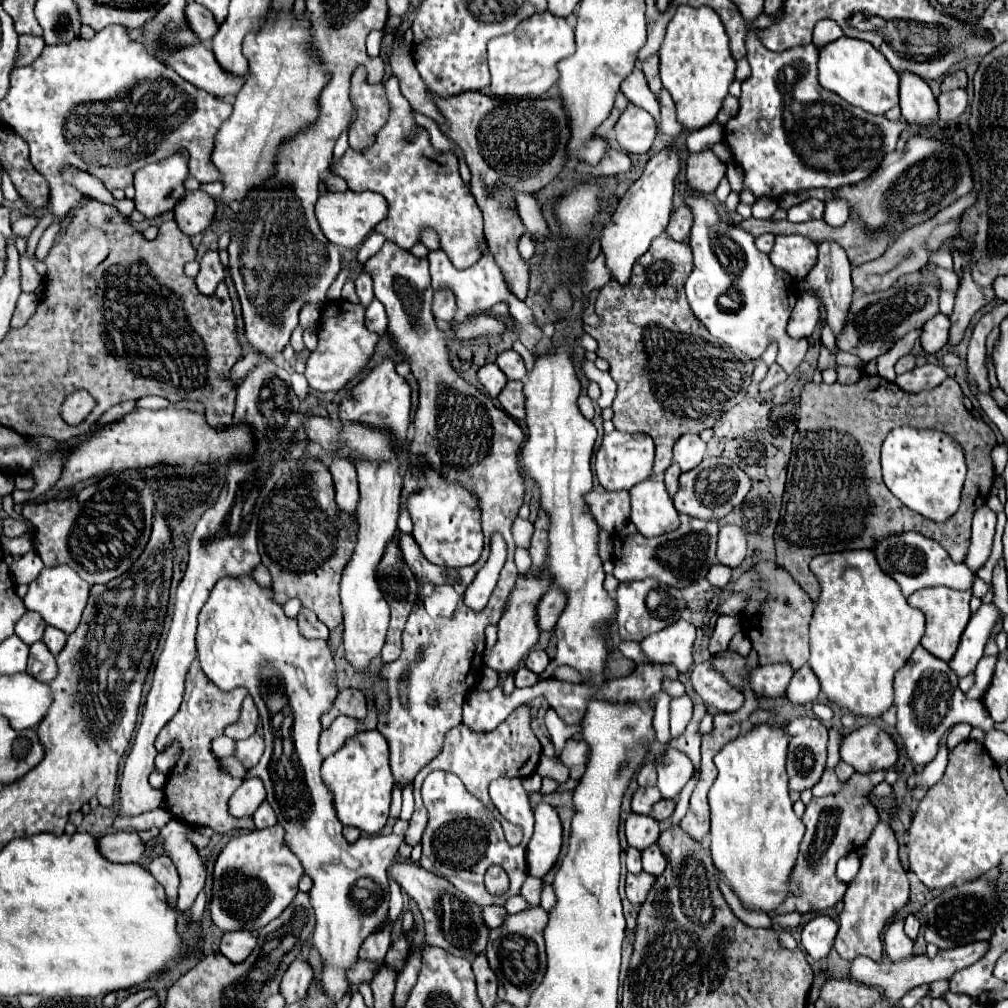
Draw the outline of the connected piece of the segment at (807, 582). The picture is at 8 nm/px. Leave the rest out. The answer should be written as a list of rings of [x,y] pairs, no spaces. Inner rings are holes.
[[[861,374],[861,378],[855,384],[835,382],[831,386],[825,386],[825,384],[807,382],[801,390],[799,424],[797,424],[797,432],[793,434],[793,454],[791,454],[791,460],[787,466],[787,486],[785,486],[785,494],[783,494],[781,520],[775,530],[777,564],[781,568],[785,568],[801,584],[801,588],[815,600],[819,596],[819,584],[817,584],[817,578],[813,576],[813,572],[809,570],[809,562],[813,560],[813,556],[827,554],[827,552],[841,552],[841,550],[857,550],[857,548],[873,550],[877,546],[877,542],[881,542],[881,538],[889,538],[889,534],[919,532],[919,534],[939,542],[955,562],[963,562],[969,552],[969,544],[971,544],[973,512],[981,504],[987,502],[987,494],[993,486],[995,470],[993,470],[993,462],[991,462],[989,454],[995,444],[997,444],[997,440],[995,440],[993,430],[981,418],[975,418],[965,408],[963,392],[953,378],[945,378],[943,384],[939,384],[937,388],[919,392],[919,394],[903,392],[897,384],[893,384],[881,376],[869,376],[869,374]],[[897,426],[943,430],[949,436],[957,438],[957,442],[965,450],[969,472],[967,472],[967,480],[965,480],[963,494],[961,494],[961,506],[943,524],[937,524],[937,522],[909,510],[883,484],[879,450],[881,450],[885,436]]]

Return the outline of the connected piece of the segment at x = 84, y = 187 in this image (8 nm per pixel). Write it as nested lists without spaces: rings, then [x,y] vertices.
[[[65,170],[65,180],[67,182],[71,182],[75,188],[79,188],[81,192],[85,192],[87,196],[91,196],[91,198],[95,198],[95,200],[105,200],[105,198],[113,198],[107,190],[105,190],[105,186],[103,186],[103,182],[101,180],[97,180],[95,176],[91,176],[91,174],[87,174],[87,172],[73,172],[73,170]]]

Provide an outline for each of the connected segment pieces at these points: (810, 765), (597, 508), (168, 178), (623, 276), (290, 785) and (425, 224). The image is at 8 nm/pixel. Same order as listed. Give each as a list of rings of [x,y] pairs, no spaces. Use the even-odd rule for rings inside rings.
[[[797,718],[783,728],[791,736],[787,756],[789,790],[813,788],[825,770],[827,728],[817,718]]]
[[[625,490],[621,492],[589,492],[585,494],[585,502],[589,506],[589,512],[593,514],[593,520],[601,530],[617,532],[621,530],[629,520],[629,494]]]
[[[177,152],[155,164],[147,164],[135,174],[135,208],[145,218],[161,216],[173,210],[175,202],[185,196],[183,180],[189,176],[187,154]]]
[[[667,148],[659,152],[655,158],[649,160],[649,164],[643,170],[643,176],[629,186],[625,196],[619,200],[619,206],[611,218],[611,222],[603,228],[601,236],[601,252],[605,256],[605,266],[613,280],[619,284],[627,284],[631,278],[631,268],[637,258],[641,258],[649,246],[651,240],[657,238],[669,222],[669,214],[673,210],[673,182],[679,172],[679,154],[673,148]]]
[[[225,576],[219,578],[207,604],[199,614],[199,628],[197,628],[197,658],[205,676],[219,686],[221,690],[229,692],[233,688],[247,688],[251,698],[255,700],[261,724],[263,724],[263,738],[265,738],[265,752],[257,766],[247,770],[245,778],[261,778],[267,790],[267,802],[273,806],[277,814],[277,822],[285,828],[285,844],[289,850],[301,860],[305,874],[313,880],[313,888],[309,890],[309,900],[317,916],[315,932],[313,932],[313,946],[319,950],[323,958],[323,972],[321,984],[323,990],[329,994],[333,1002],[339,1002],[349,988],[345,978],[347,968],[351,968],[357,960],[359,946],[367,936],[373,934],[377,926],[383,924],[389,908],[389,884],[387,884],[387,868],[397,858],[399,844],[403,836],[389,834],[389,836],[361,836],[355,844],[349,844],[341,834],[341,822],[335,820],[335,806],[333,794],[325,786],[319,768],[321,768],[321,754],[319,754],[319,734],[321,734],[321,716],[329,712],[333,700],[337,698],[337,668],[333,662],[333,654],[327,648],[325,640],[311,640],[305,638],[299,628],[297,620],[287,618],[283,614],[283,606],[273,600],[273,590],[259,586],[251,576]],[[259,678],[281,678],[285,696],[293,710],[293,724],[287,734],[275,734],[271,726],[271,716],[265,706],[265,690]],[[369,878],[379,888],[359,888],[357,880]]]
[[[393,76],[385,80],[385,90],[391,104],[391,114],[383,130],[377,134],[375,144],[365,152],[355,152],[349,148],[345,156],[335,162],[333,170],[347,182],[349,190],[371,190],[387,200],[389,212],[375,230],[389,242],[409,250],[419,242],[421,228],[433,228],[441,238],[441,248],[457,268],[473,266],[481,258],[479,244],[483,242],[483,216],[475,198],[463,186],[457,158],[449,152],[437,152],[429,142],[427,130],[421,130],[413,142],[405,142],[405,136],[415,130],[411,106],[403,98],[399,82]]]

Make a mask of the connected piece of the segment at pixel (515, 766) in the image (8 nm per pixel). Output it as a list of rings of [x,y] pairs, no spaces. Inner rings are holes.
[[[521,704],[519,708],[515,708],[509,718],[505,722],[501,722],[495,730],[491,732],[475,732],[471,730],[469,726],[465,724],[459,724],[455,726],[453,730],[449,730],[449,734],[445,734],[445,744],[443,744],[443,750],[441,754],[431,762],[427,764],[417,776],[415,776],[415,782],[413,782],[413,794],[415,794],[415,812],[413,812],[413,818],[409,822],[409,828],[405,832],[405,842],[409,846],[417,846],[421,842],[421,836],[423,836],[423,830],[427,826],[427,810],[421,802],[421,784],[425,780],[425,776],[433,770],[447,770],[447,772],[453,772],[455,776],[461,778],[461,782],[465,784],[465,788],[477,796],[491,812],[499,814],[497,808],[493,806],[489,794],[487,794],[487,788],[489,784],[495,780],[495,778],[527,778],[531,776],[535,770],[537,770],[537,764],[539,764],[539,758],[541,758],[541,744],[539,740],[533,736],[531,728],[529,728],[529,720],[531,720],[531,712],[529,712],[529,706],[527,704]]]

